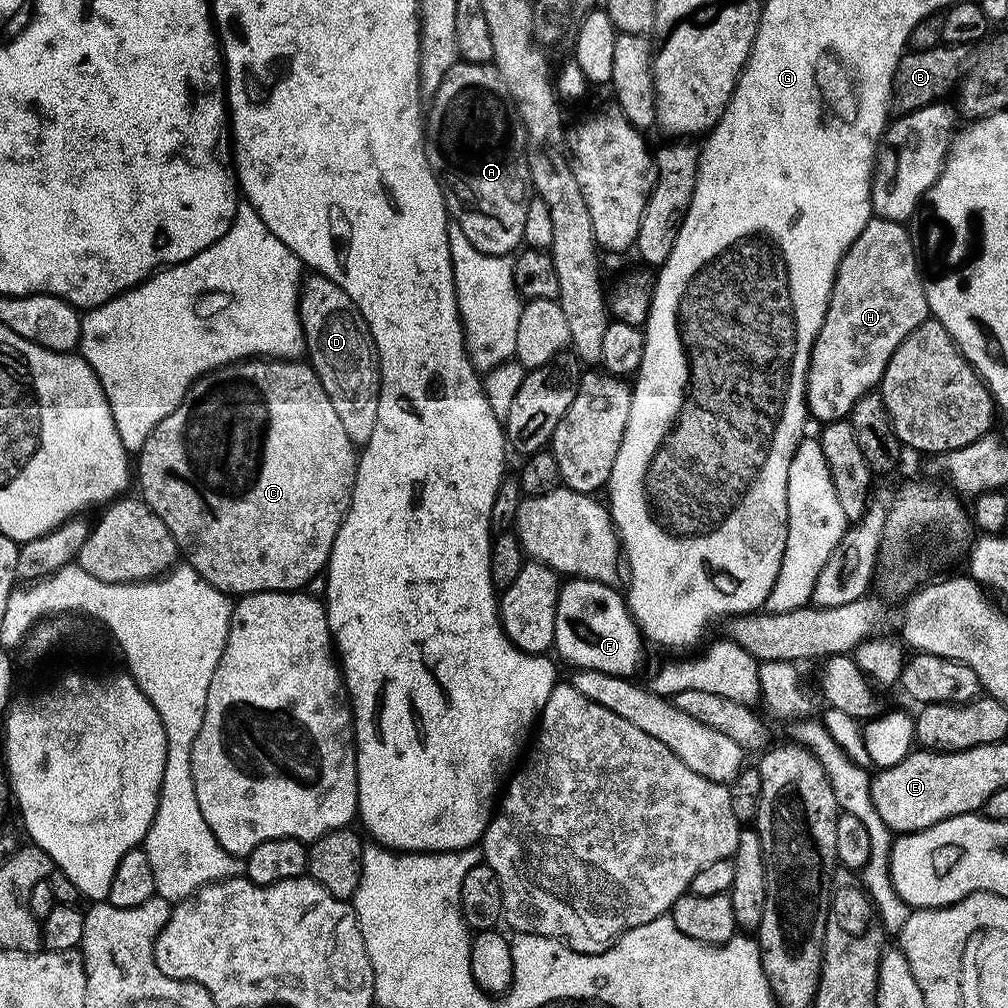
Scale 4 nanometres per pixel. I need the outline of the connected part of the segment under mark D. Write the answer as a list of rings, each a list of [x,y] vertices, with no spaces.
[[[308,274],[299,285],[298,319],[304,331],[308,362],[333,403],[352,444],[362,448],[377,424],[381,390],[380,360],[372,337],[368,335],[352,299],[338,285],[319,274]]]

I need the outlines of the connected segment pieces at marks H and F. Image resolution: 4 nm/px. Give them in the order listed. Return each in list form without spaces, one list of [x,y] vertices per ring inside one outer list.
[[[873,218],[849,246],[848,253],[840,259],[828,299],[826,318],[812,347],[812,361],[806,382],[808,411],[813,417],[848,418],[855,404],[879,385],[894,350],[898,350],[904,339],[918,326],[922,326],[924,320],[929,319],[918,248],[904,228],[907,227],[899,220]]]
[[[580,577],[561,585],[555,608],[554,648],[572,667],[630,676],[639,666],[644,638],[625,597],[614,589],[613,585]]]

